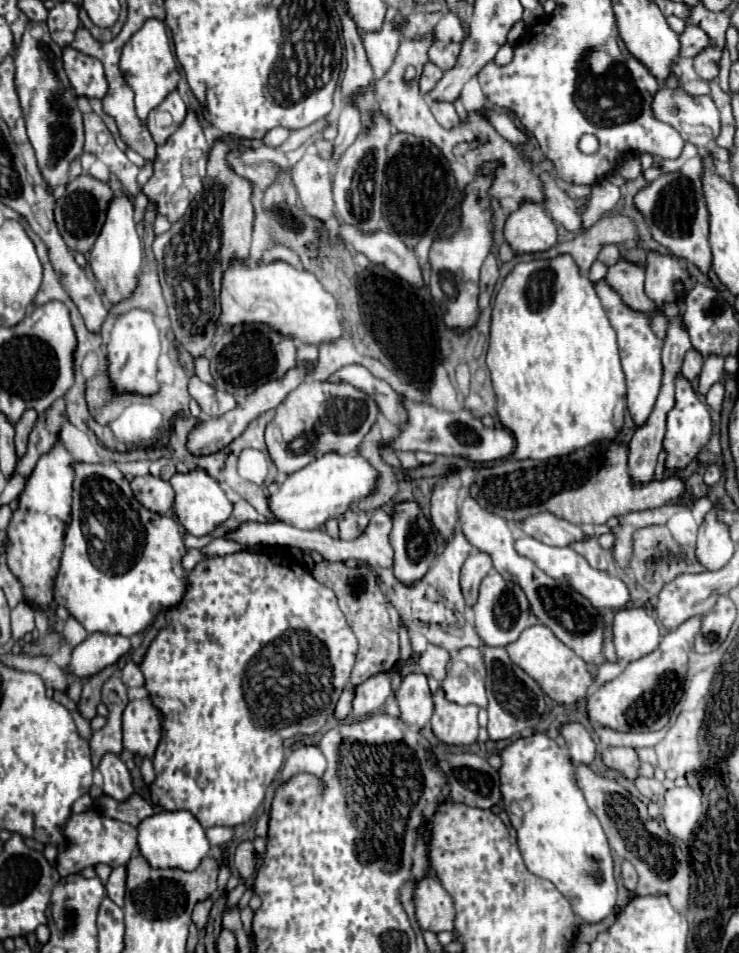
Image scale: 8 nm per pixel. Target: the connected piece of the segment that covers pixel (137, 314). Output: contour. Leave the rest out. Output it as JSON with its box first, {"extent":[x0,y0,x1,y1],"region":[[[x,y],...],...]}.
{"extent":[106,309,160,395],"region":[[[132,309],[120,315],[110,331],[110,341],[106,345],[108,379],[116,393],[136,393],[154,395],[158,393],[156,367],[160,357],[160,331],[154,325],[154,317],[148,311]]]}

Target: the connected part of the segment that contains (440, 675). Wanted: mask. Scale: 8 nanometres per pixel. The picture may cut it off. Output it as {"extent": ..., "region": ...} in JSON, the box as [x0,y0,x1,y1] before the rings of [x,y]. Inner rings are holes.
{"extent":[416,645,448,681],"region":[[[428,645],[424,653],[420,653],[416,665],[418,669],[428,675],[428,677],[434,677],[436,681],[442,681],[444,679],[444,669],[446,669],[446,663],[448,663],[448,651],[438,647],[438,645]]]}

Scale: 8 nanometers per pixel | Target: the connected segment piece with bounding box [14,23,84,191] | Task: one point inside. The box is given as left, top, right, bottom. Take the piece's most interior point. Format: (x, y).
(39, 81)

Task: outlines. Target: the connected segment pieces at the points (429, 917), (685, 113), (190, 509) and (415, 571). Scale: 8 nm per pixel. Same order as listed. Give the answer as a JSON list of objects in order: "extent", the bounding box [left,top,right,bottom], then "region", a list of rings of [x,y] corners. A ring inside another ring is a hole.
[{"extent":[414,875,456,933],"region":[[[424,875],[414,883],[414,907],[420,929],[430,929],[434,933],[452,931],[456,915],[452,909],[452,897],[448,897],[436,877]]]},{"extent":[652,79,720,147],"region":[[[674,79],[660,83],[658,91],[652,97],[652,113],[658,121],[672,125],[682,135],[684,141],[690,141],[696,147],[708,145],[720,133],[720,117],[718,117],[718,109],[714,101],[708,95],[698,95],[698,97],[688,95],[678,83],[674,83]]]},{"extent":[170,469,232,535],"region":[[[194,469],[190,473],[176,473],[170,479],[170,485],[176,491],[176,501],[174,501],[176,517],[178,517],[180,525],[192,535],[210,533],[216,525],[226,521],[232,513],[232,503],[224,495],[220,483],[216,479],[212,479],[204,469]]]},{"extent":[390,501,438,585],"region":[[[402,501],[394,505],[392,513],[392,531],[390,531],[390,545],[394,549],[394,577],[402,585],[414,585],[418,583],[430,569],[430,563],[438,549],[438,533],[426,513],[422,511],[420,503],[416,501]]]}]

